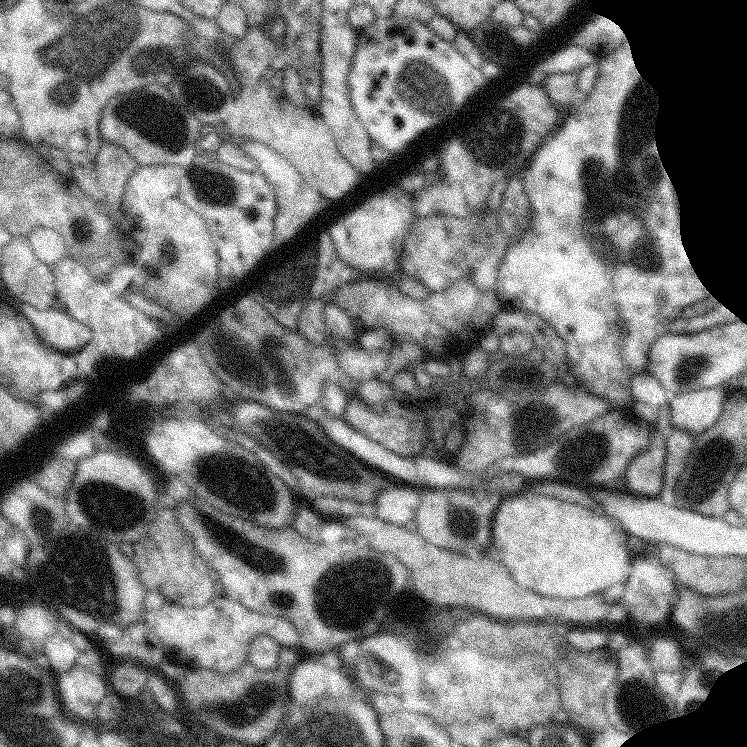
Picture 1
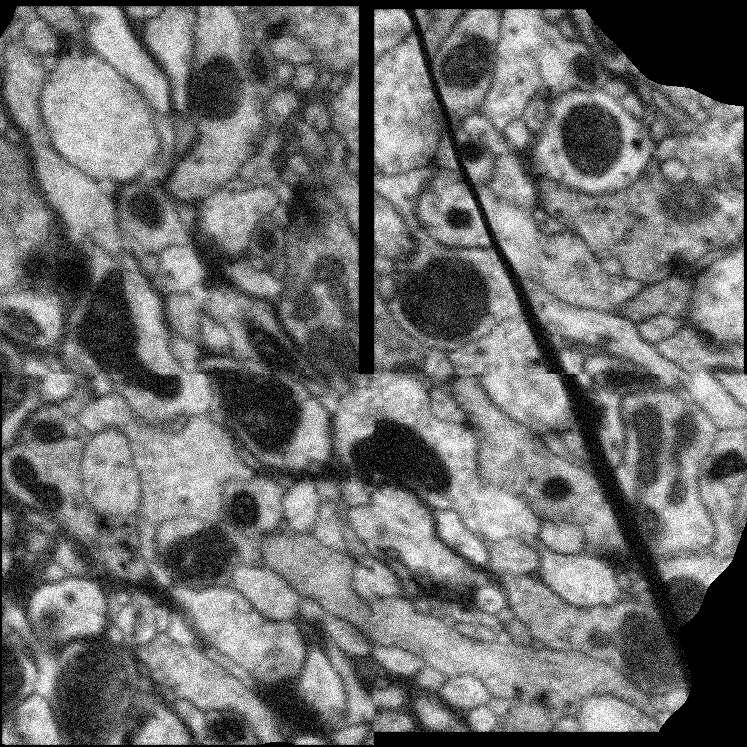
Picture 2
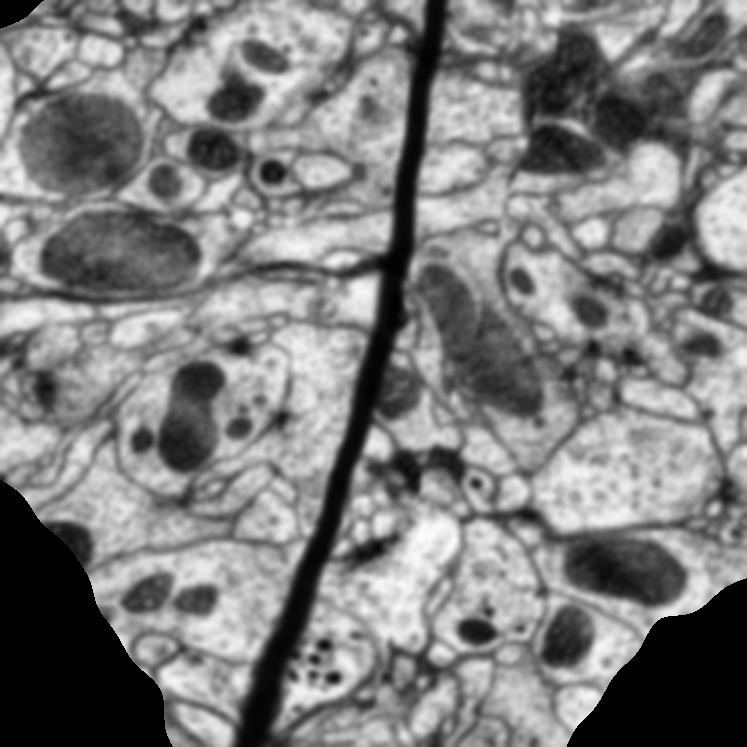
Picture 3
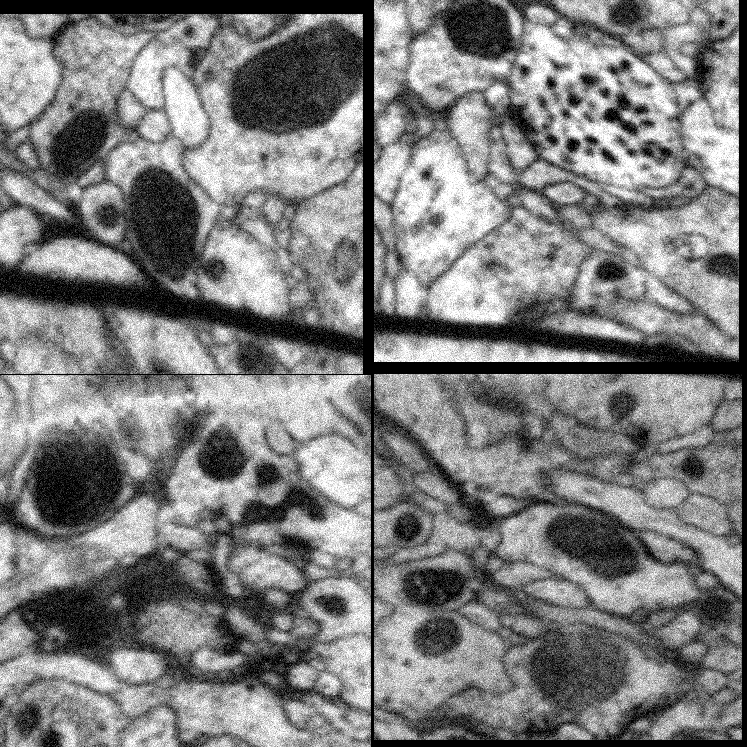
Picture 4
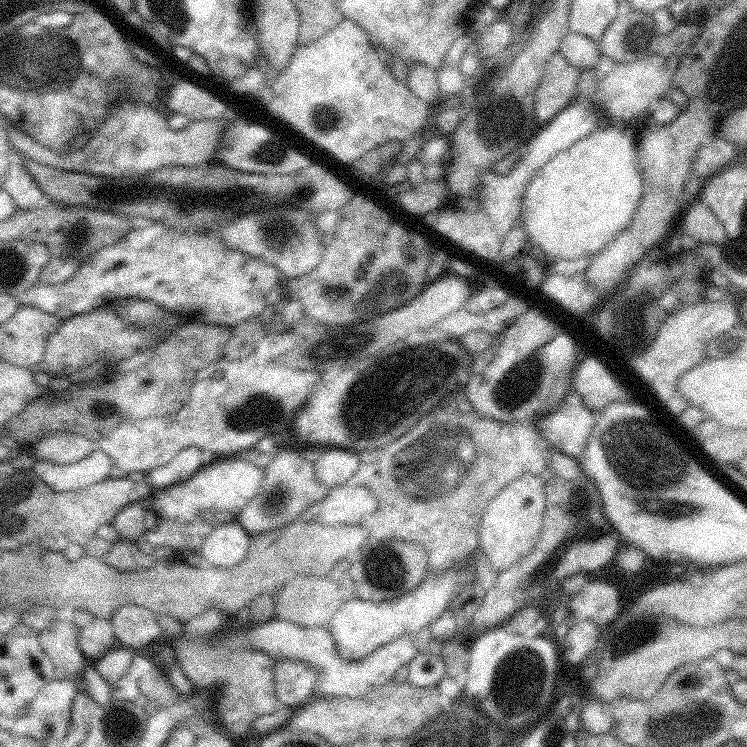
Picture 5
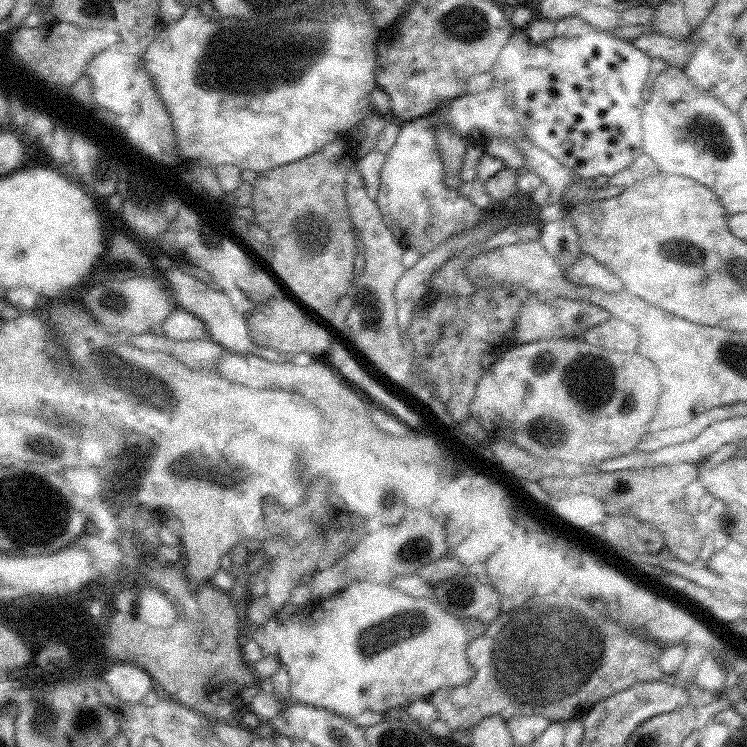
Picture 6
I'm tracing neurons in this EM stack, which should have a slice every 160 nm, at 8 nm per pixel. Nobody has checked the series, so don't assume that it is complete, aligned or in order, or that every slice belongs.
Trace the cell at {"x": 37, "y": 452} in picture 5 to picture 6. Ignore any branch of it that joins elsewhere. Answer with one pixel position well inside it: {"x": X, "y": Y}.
{"x": 577, "y": 512}

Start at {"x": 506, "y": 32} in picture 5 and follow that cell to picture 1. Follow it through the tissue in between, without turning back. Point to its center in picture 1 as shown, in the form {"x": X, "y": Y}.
{"x": 644, "y": 387}

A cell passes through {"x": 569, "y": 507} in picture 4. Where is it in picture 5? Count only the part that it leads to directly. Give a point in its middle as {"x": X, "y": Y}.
{"x": 228, "y": 484}

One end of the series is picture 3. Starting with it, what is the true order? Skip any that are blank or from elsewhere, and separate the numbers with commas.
3, 6, 4, 1, 2, 5

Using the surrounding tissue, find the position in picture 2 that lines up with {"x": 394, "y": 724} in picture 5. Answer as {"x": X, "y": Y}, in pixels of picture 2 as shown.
{"x": 162, "y": 685}

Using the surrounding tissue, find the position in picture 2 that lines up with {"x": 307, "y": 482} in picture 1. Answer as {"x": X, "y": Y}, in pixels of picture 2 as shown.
{"x": 212, "y": 330}

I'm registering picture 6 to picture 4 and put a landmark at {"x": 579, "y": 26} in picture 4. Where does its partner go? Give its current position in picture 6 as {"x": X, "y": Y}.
{"x": 564, "y": 12}

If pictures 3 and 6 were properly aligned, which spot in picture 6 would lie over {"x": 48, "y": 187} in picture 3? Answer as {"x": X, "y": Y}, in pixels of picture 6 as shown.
{"x": 603, "y": 624}

